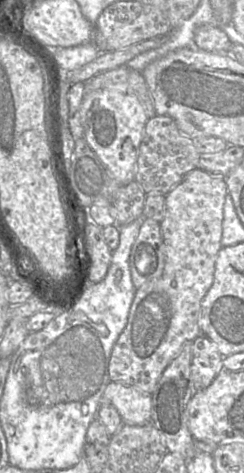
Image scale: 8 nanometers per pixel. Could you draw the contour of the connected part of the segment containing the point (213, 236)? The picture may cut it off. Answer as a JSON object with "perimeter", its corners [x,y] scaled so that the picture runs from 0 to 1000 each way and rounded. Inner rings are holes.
{"perimeter":[[[803,355],[676,412],[676,457],[656,471],[676,539],[672,571],[652,588],[557,613],[520,685],[455,744],[443,776],[455,805],[516,812],[619,835],[668,784],[734,748],[754,725],[791,721],[824,706],[811,685],[824,641],[873,600],[881,554],[910,524],[910,474],[930,408],[918,372],[881,372]]]}

